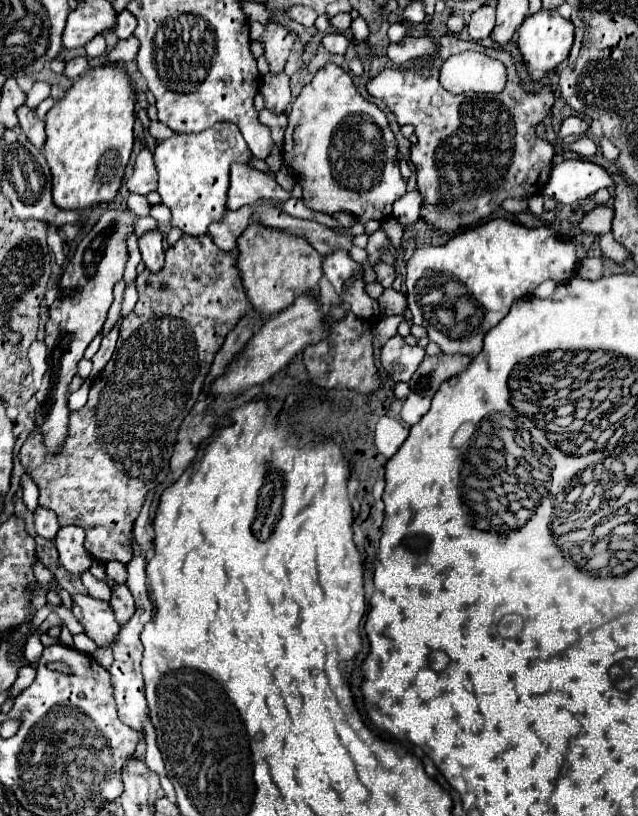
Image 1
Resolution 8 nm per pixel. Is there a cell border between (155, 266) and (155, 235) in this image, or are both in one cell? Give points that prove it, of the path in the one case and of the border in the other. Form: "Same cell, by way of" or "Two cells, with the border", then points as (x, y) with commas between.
Same cell, by way of (154, 265)

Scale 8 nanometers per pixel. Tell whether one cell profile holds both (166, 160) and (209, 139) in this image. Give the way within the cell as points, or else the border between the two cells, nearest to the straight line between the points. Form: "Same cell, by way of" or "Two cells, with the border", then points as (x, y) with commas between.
Same cell, by way of (184, 166), (195, 143)

